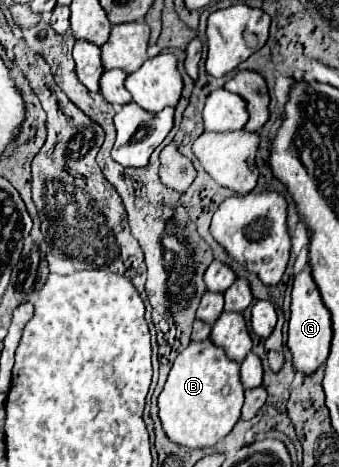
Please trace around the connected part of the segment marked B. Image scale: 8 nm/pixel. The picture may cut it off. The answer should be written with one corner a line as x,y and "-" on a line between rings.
191,342
173,362
173,368
169,372
169,378
165,382
163,392
157,398
157,406
159,406
159,418
163,424
163,430
167,434
167,438
177,444
177,446
185,446
185,448
211,448
215,446
221,438
225,438
233,426
237,424
239,416
241,416
241,406
243,406
243,386
239,380
239,364
231,362
223,350
219,350
217,346
209,342

